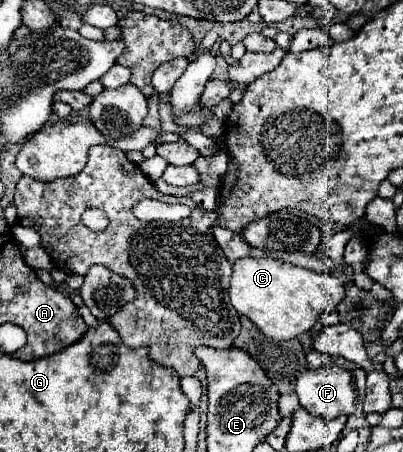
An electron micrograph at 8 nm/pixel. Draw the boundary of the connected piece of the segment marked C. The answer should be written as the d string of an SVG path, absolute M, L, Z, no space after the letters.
M240 258L232 264L230 302L248 316L262 334L274 340L290 340L308 332L322 312L334 310L344 298L346 290L340 278L334 274L322 274L306 270L274 258Z

